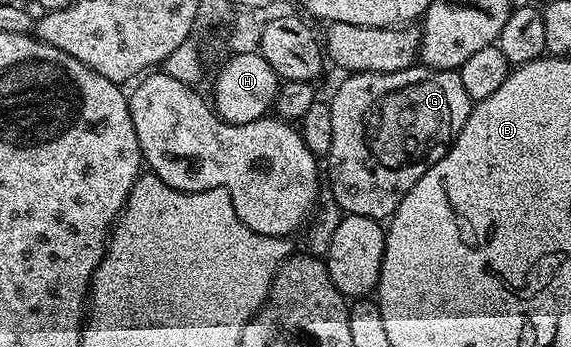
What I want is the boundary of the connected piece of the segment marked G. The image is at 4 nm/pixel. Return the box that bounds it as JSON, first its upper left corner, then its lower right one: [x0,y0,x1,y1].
[325,64,473,220]

